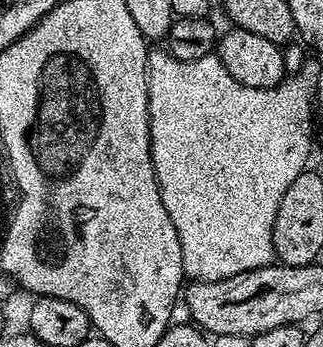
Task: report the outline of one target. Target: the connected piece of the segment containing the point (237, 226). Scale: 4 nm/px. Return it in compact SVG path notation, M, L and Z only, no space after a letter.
M153 47L149 50L149 130L151 131L151 159L159 183L159 195L175 231L179 234L179 247L183 247L183 267L186 278L193 281L218 281L243 271L255 271L264 265L274 264L275 255L269 252L273 236L269 234L269 153L285 153L285 137L293 137L293 121L297 121L297 109L301 109L301 85L291 75L278 83L274 89L247 87L231 79L216 52L203 55L203 59L175 59L168 48Z

